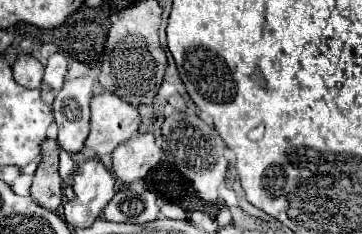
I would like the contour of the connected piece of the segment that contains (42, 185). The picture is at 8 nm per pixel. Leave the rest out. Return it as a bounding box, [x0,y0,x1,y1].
[31,140,61,212]

